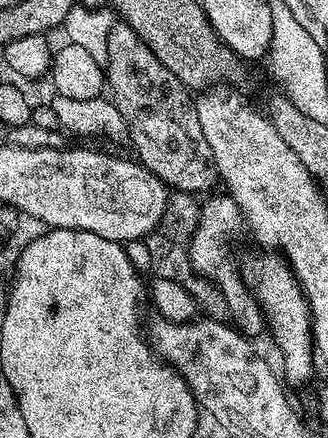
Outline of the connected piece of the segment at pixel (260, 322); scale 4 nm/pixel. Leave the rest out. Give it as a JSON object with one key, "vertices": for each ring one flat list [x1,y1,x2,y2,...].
{"vertices":[[226,193,212,194,212,199,204,198,199,208,199,223,191,233,191,240,185,249,185,258,194,274,208,279,219,291,219,298,227,303,227,311,232,315,234,326,242,335,256,337,264,334,265,320,263,307,255,300,255,293,247,286,246,278,235,268,235,259,231,256,231,242,245,227,243,210]]}

